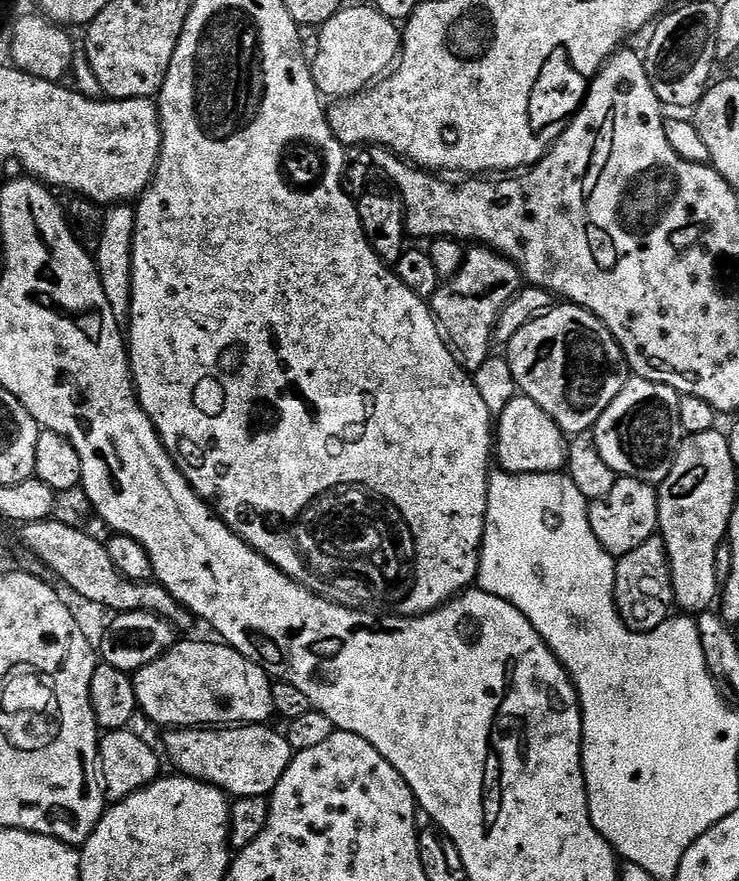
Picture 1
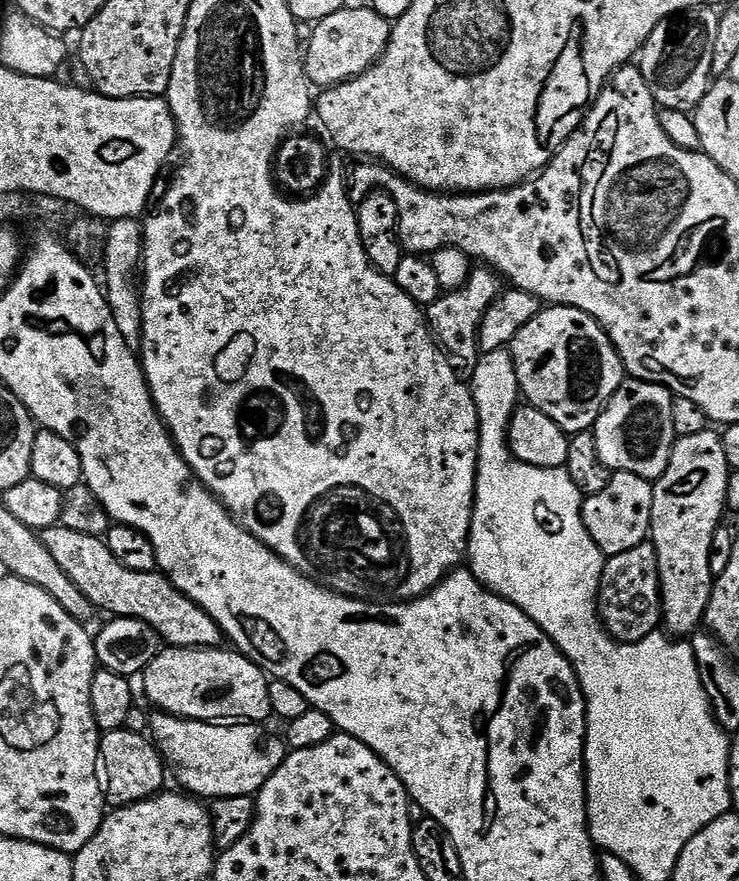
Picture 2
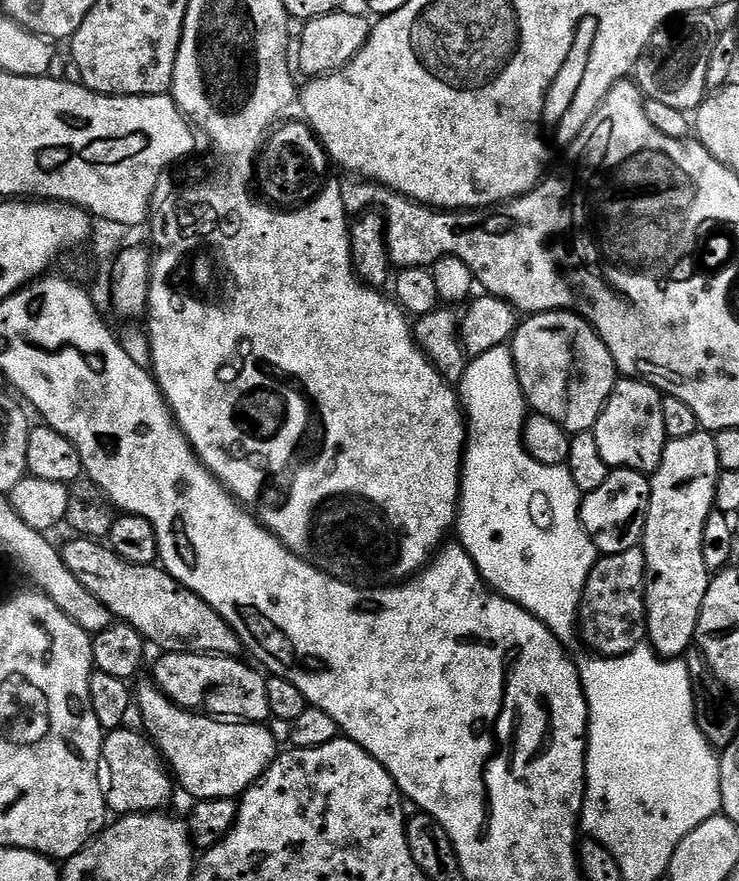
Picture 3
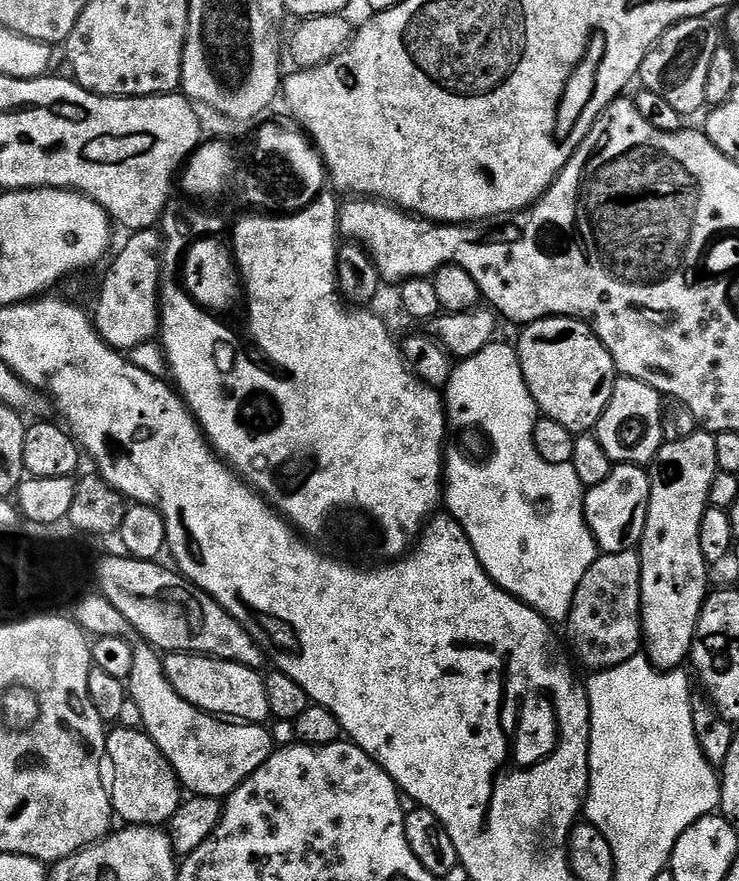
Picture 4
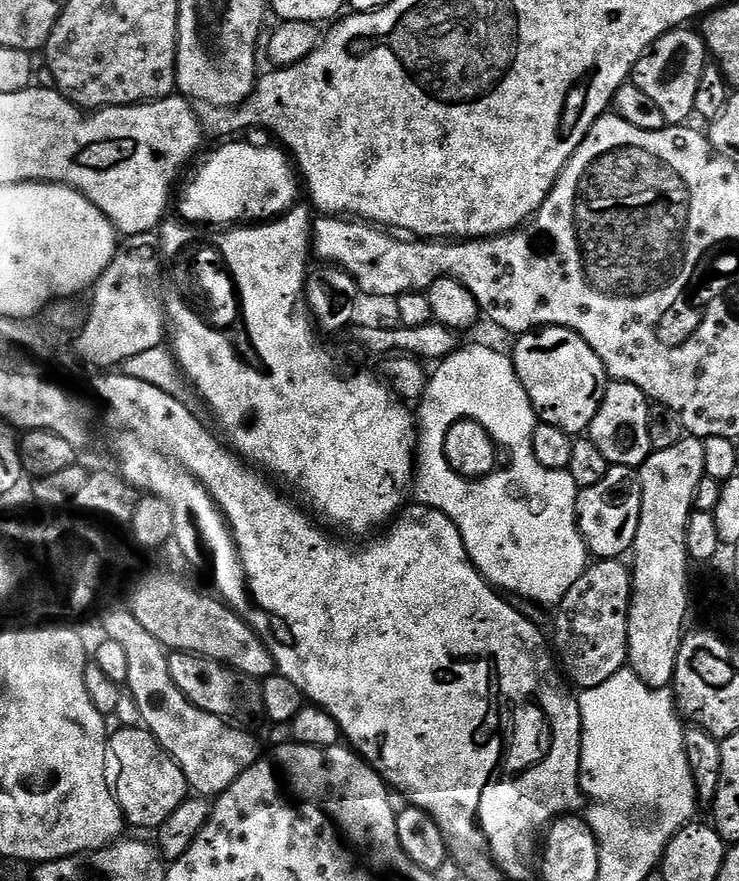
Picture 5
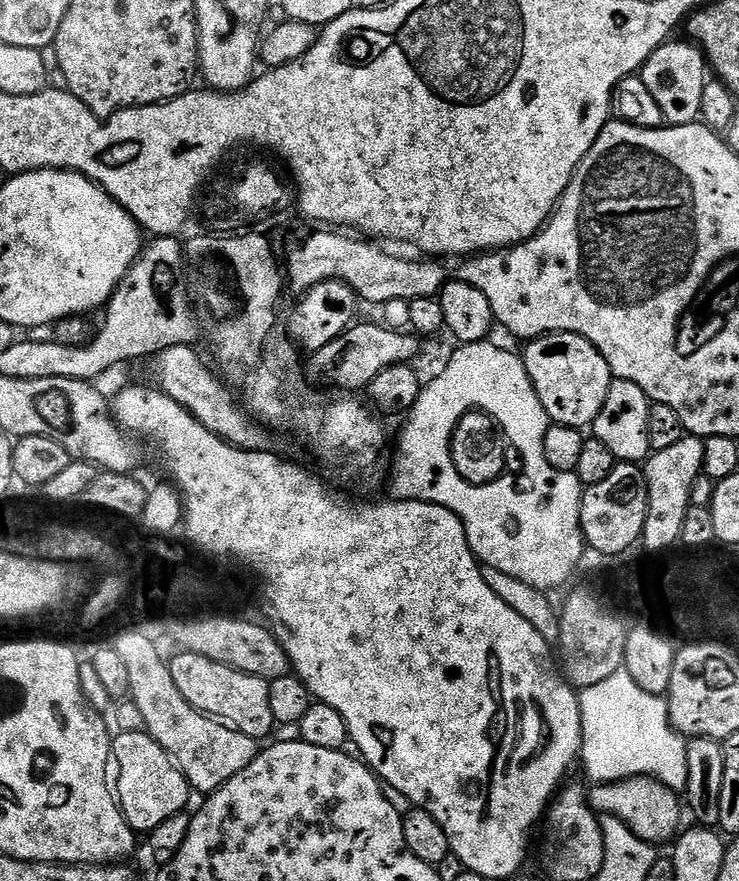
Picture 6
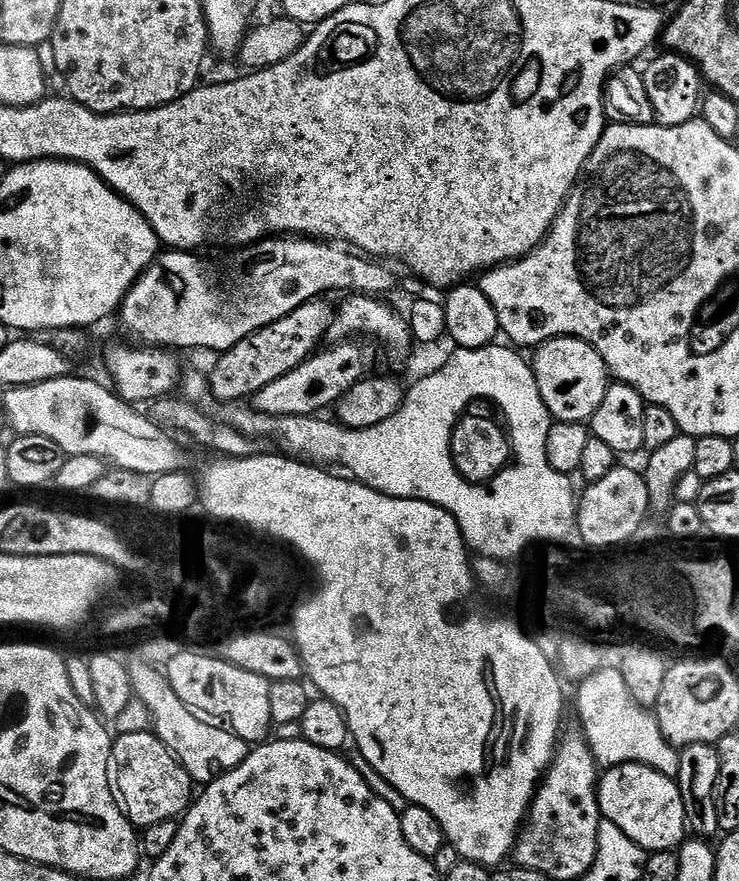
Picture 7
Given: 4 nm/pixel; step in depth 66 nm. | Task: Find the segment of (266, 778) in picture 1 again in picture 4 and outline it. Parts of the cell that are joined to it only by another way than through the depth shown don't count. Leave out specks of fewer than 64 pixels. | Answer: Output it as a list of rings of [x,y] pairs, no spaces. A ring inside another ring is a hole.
[[[147,642],[133,643],[132,649],[134,666],[126,681],[128,698],[142,710],[143,731],[162,750],[191,795],[226,798],[272,757],[272,733],[264,724],[233,722],[198,710],[170,686],[164,673],[164,656],[157,649]]]

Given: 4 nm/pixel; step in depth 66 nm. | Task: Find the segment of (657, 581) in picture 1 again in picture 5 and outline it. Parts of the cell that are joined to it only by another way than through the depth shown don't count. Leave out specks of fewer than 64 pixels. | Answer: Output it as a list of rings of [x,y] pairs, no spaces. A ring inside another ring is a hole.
[[[617,558],[615,560],[597,559],[589,563],[582,578],[578,578],[574,586],[570,586],[566,598],[558,605],[560,629],[556,632],[556,640],[554,636],[554,644],[558,649],[559,659],[566,669],[567,679],[569,681],[572,679],[577,684],[577,689],[602,686],[606,678],[614,678],[614,674],[625,671],[628,664],[628,615],[632,610],[633,569],[629,565],[627,568],[624,562],[623,559]]]

